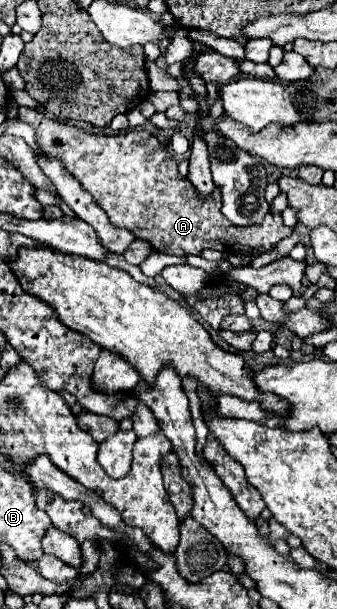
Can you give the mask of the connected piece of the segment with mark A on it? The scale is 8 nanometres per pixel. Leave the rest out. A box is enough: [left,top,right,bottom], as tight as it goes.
[18,106,292,256]

